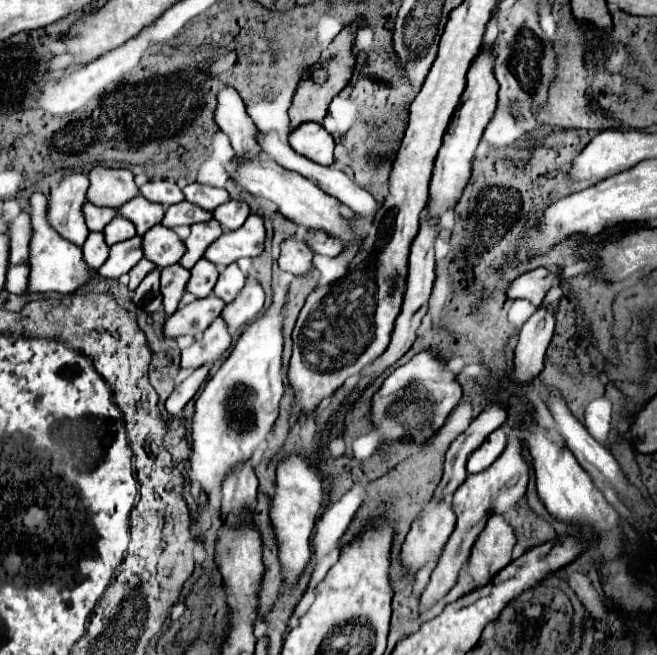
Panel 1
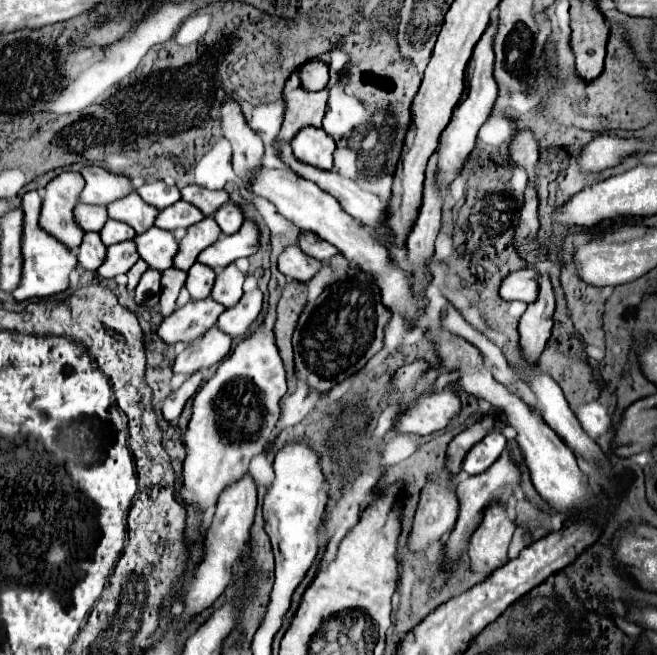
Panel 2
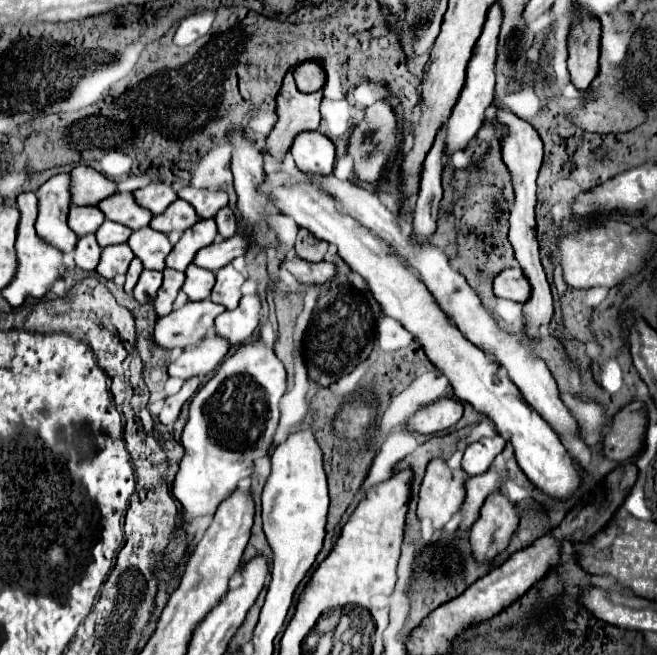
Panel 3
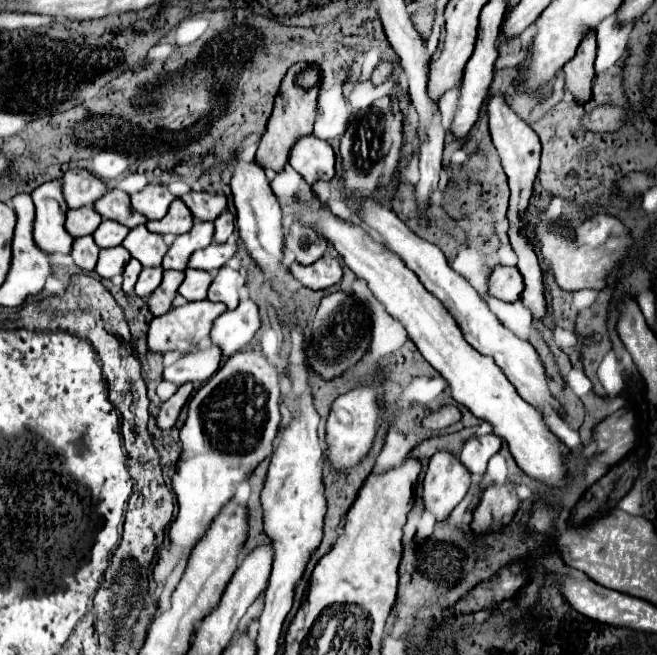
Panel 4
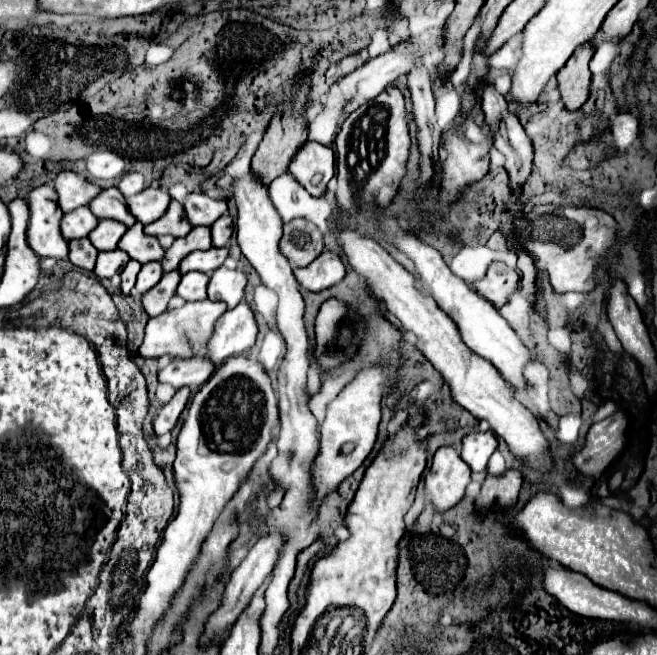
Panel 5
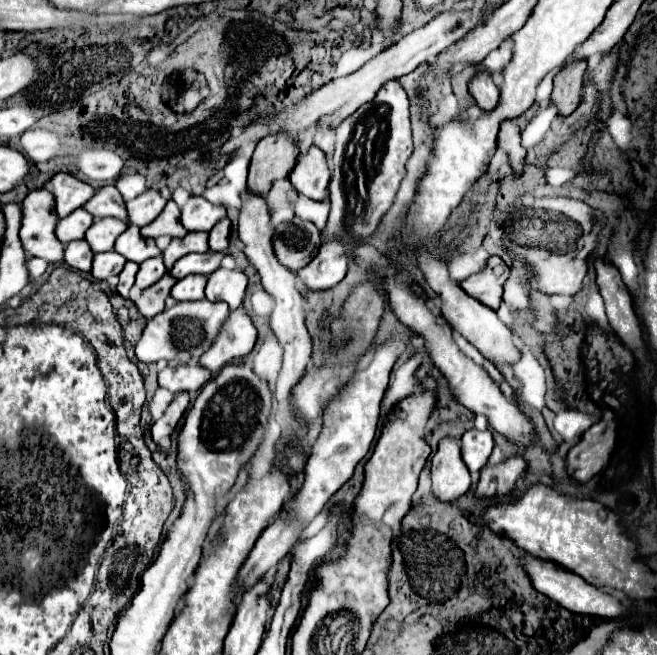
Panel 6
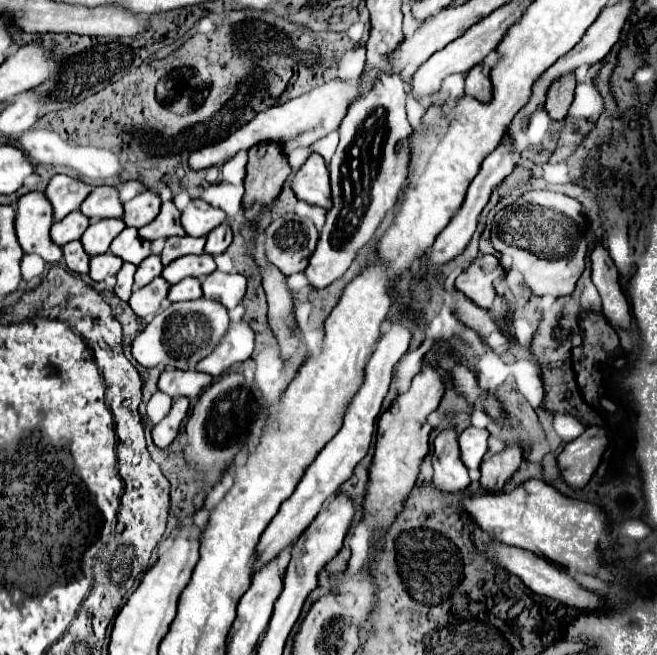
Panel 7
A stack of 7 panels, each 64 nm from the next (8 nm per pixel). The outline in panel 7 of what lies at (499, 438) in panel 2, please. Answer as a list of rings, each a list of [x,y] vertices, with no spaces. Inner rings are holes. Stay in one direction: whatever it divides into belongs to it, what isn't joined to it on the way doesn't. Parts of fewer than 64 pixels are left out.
[[[474,426],[466,428],[460,434],[460,450],[462,450],[462,462],[470,470],[478,470],[486,452],[488,452],[488,430],[478,430]]]

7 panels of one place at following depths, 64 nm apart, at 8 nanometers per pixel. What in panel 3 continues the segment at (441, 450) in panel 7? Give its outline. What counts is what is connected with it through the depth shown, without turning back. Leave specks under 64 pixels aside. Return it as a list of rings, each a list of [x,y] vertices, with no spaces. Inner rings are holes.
[[[440,458],[428,464],[424,482],[420,486],[418,518],[430,518],[434,532],[440,532],[462,506],[464,480],[466,474],[462,470],[448,468],[448,464]]]

